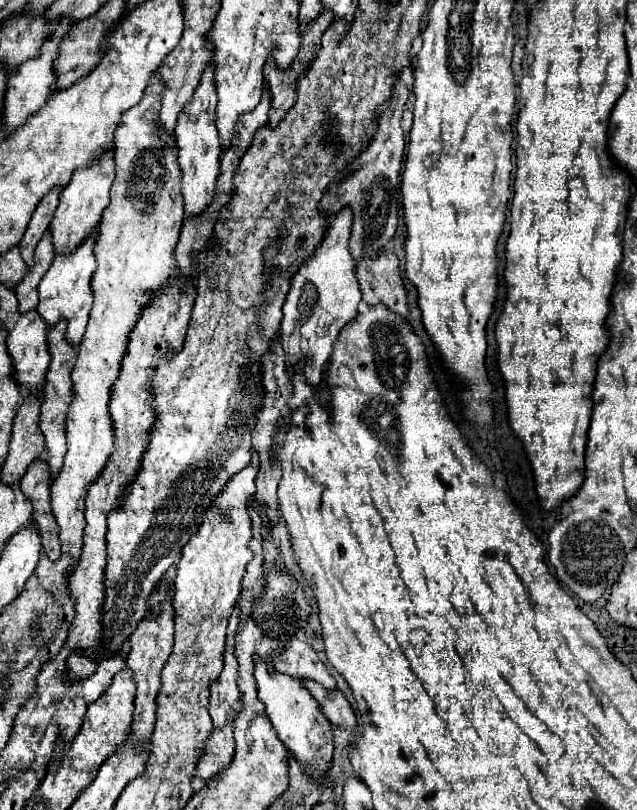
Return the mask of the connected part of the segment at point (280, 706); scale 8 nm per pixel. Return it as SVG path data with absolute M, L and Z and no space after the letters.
M254 659L254 677L258 687L258 699L266 707L266 715L274 725L280 741L294 753L294 757L306 767L306 773L314 779L322 777L332 761L332 727L330 721L322 715L318 703L312 699L308 689L290 675L280 675L276 671L268 671L266 663Z

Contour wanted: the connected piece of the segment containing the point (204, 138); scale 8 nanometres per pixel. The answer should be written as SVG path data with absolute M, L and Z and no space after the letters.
M208 61L198 87L194 89L194 95L190 103L182 109L182 115L178 117L178 127L174 127L174 135L178 141L178 161L182 169L182 195L184 195L184 209L188 217L200 215L200 211L212 201L214 197L214 185L216 177L220 173L220 143L218 143L218 131L216 131L216 91L214 91L214 61Z

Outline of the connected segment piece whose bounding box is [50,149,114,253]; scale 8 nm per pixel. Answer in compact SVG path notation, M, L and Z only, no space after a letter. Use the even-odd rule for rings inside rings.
M114 149L106 151L98 163L90 163L90 167L82 167L74 171L70 183L60 193L60 205L50 223L54 237L54 251L72 251L100 221L102 211L110 203L110 187L114 183Z

